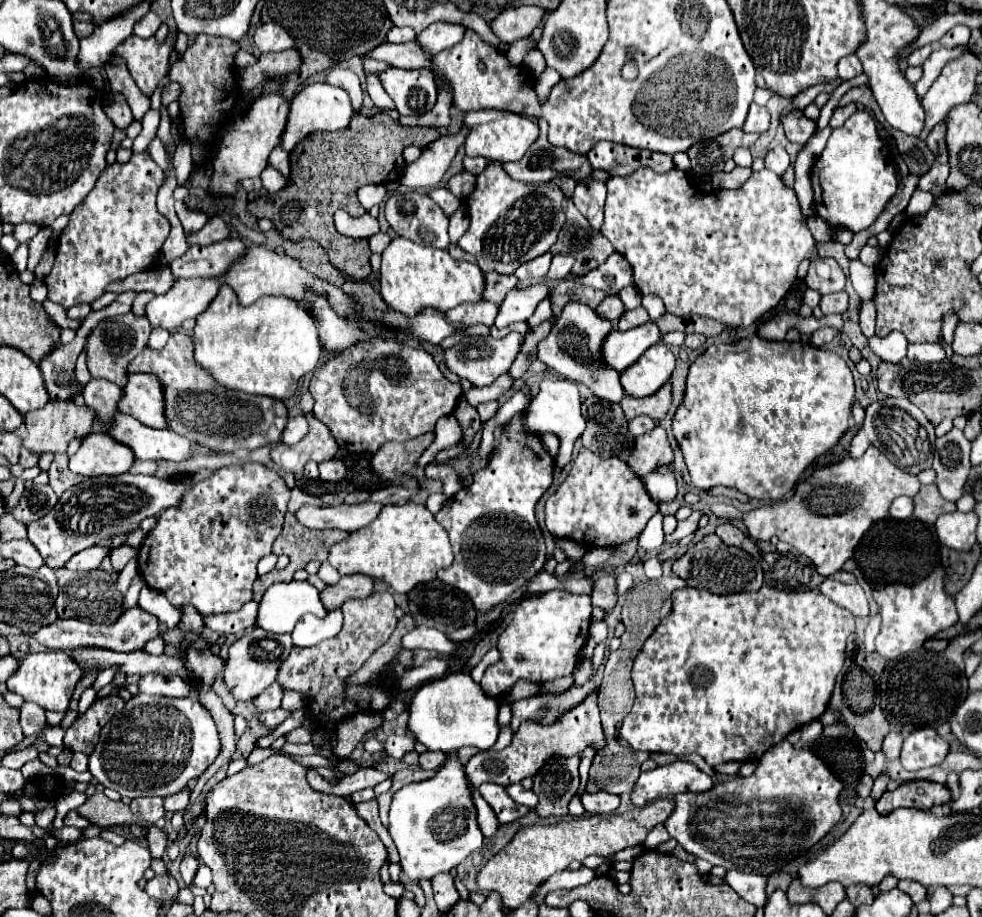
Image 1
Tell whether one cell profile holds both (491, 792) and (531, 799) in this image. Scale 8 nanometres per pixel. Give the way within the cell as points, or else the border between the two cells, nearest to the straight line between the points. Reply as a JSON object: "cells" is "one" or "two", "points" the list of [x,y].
{"cells":"two","points":[[506,787],[506,791],[509,793],[509,796],[511,796],[511,798],[513,798],[513,800],[515,800],[517,804],[526,806],[529,809]]}

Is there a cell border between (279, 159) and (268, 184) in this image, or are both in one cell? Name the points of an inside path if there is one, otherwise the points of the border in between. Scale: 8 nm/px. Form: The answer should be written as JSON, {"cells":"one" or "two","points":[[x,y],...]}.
{"cells":"two","points":[[268,163],[271,163],[283,175],[283,178],[285,178],[286,180],[286,185]]}

